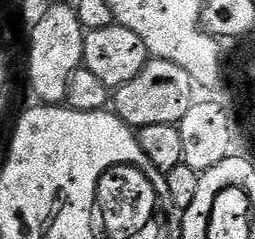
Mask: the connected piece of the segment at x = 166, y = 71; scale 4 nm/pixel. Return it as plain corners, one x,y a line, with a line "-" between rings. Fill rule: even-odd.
160,58
148,60
134,80
129,80
129,84
114,91
113,110
124,124
132,128
149,124
177,124
185,116
185,112
189,112
196,97
194,89
196,87
185,68

